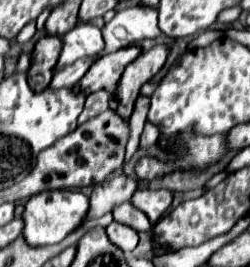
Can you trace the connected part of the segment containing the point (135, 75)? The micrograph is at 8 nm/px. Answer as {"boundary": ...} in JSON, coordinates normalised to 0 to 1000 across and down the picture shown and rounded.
{"boundary":[[[620,172],[596,195],[556,202],[556,217],[540,217],[492,270],[484,300],[476,300],[476,330],[460,337],[460,367],[468,367],[468,419],[500,442],[524,434],[540,375],[556,367],[564,322],[580,307],[596,307],[660,240],[668,225],[668,172]]]}

